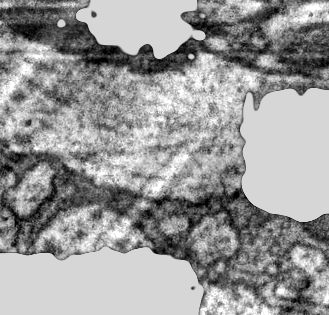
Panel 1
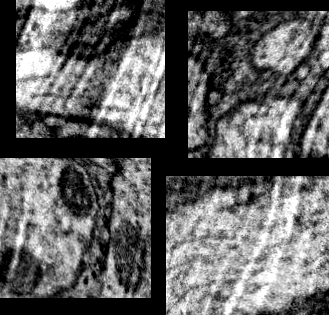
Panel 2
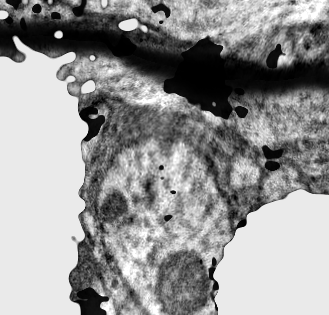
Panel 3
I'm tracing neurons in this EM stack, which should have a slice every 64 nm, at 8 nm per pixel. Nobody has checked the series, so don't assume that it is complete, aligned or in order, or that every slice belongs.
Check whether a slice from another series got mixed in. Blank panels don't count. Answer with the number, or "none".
none

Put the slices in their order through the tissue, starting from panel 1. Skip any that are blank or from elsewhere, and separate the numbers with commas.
1, 3, 2

